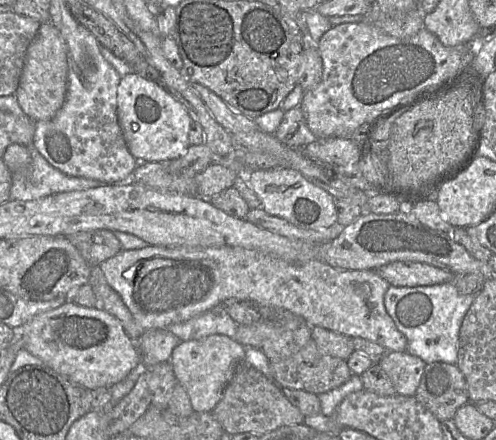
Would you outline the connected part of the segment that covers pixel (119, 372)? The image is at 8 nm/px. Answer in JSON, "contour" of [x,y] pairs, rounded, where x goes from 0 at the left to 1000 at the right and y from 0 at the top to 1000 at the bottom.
{"contour":[[[143,684],[67,718],[44,741],[48,793],[77,811],[89,830],[139,864],[188,886],[226,880],[250,864],[284,825],[272,775],[254,757],[244,730],[206,698],[169,698]]]}

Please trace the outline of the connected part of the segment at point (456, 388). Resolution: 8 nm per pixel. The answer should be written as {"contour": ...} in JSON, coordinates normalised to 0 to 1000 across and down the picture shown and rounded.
{"contour":[[[859,825],[837,905],[885,957],[913,955],[923,927],[946,914],[938,857],[917,827]]]}

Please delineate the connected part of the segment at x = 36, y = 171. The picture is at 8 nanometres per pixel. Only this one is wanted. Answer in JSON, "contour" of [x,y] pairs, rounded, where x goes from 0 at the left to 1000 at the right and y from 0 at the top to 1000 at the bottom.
{"contour":[[[67,330],[56,336],[63,377],[54,400],[40,389],[26,395],[22,455],[75,455],[111,439],[173,432],[212,418],[179,405],[133,398],[105,377]]]}

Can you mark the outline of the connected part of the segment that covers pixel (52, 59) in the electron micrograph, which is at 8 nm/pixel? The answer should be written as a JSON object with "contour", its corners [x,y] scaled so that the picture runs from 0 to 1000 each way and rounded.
{"contour":[[[83,52],[60,98],[30,218],[48,257],[67,275],[107,270],[125,245],[135,211],[135,105],[121,70],[103,52]]]}

